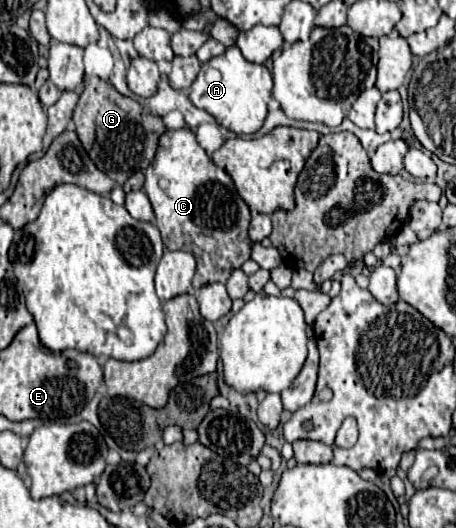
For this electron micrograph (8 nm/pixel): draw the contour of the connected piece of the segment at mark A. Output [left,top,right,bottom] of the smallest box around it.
[189,45,273,135]

